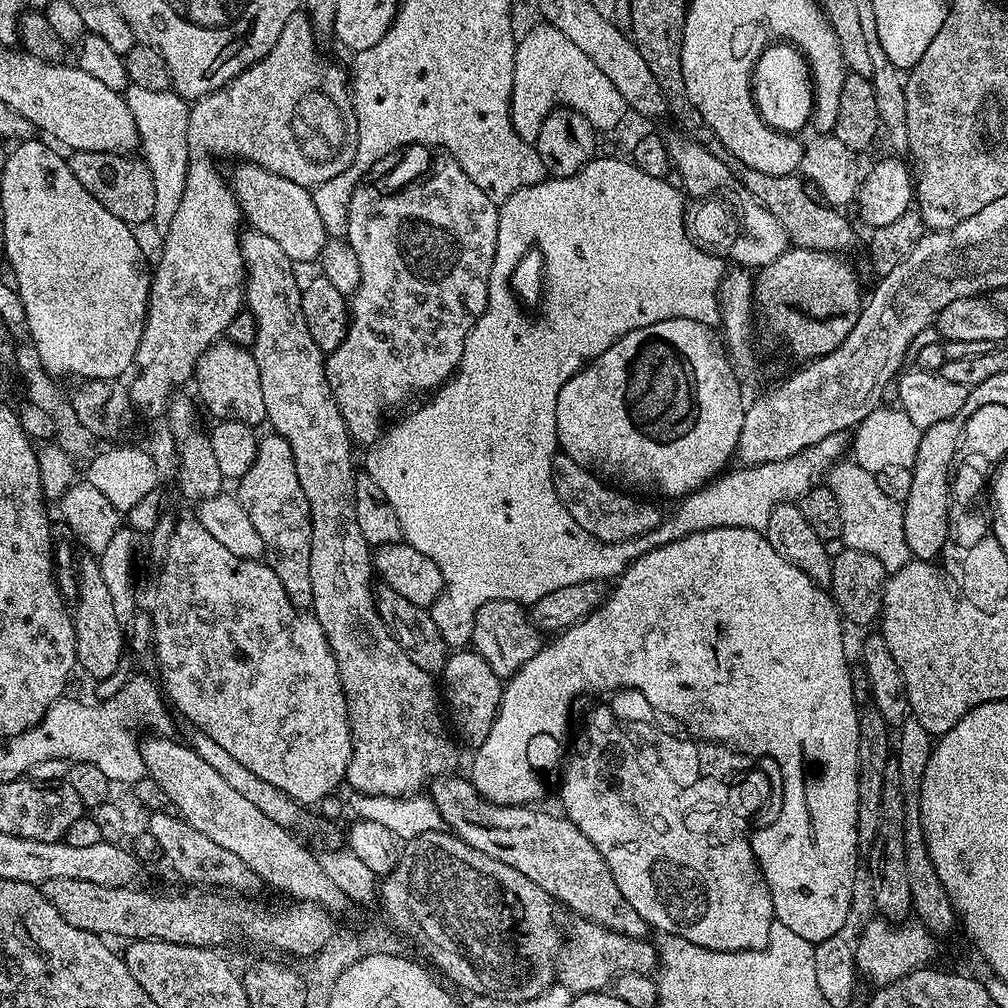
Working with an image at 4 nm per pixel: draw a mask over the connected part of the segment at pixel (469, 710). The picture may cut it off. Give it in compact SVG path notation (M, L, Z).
M460 648L453 651L444 662L444 671L442 679L448 688L447 694L444 694L446 706L450 708L452 720L459 736L470 745L471 749L480 748L482 742L486 740L489 734L490 726L493 725L497 710L501 704L501 694L503 692L503 681L501 677L494 674L493 670L487 665L486 660L475 652L472 648Z

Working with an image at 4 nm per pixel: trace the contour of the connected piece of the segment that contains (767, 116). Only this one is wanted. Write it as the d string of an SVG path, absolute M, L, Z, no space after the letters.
M787 37L765 39L749 67L749 105L757 126L774 138L801 143L804 128L809 128L809 133L817 133L819 79L803 45Z

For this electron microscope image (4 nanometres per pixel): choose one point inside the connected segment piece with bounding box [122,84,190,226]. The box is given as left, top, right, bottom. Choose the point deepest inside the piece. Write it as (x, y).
(161, 115)

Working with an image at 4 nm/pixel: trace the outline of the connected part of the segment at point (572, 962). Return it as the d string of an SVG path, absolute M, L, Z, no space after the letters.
M580 920L577 925L576 940L567 941L556 953L556 980L573 994L605 991L616 977L627 972L646 976L657 971L658 950L651 939L634 940L589 920Z

